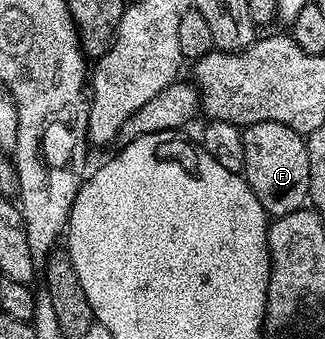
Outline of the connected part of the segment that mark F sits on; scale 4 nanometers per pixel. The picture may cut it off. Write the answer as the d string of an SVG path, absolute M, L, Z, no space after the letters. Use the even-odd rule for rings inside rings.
M260 122L243 129L243 175L269 217L285 216L305 207L309 190L309 152L299 132L278 122Z

